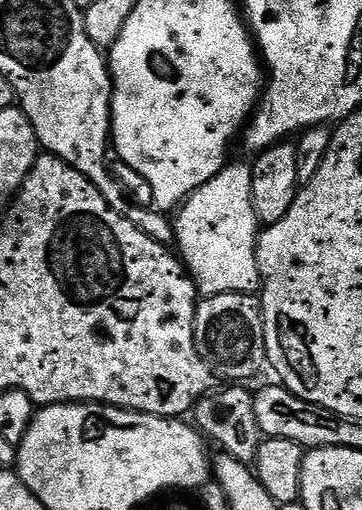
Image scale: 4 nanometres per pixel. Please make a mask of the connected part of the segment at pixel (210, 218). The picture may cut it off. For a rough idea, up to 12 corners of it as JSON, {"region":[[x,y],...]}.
{"region":[[252,168],[186,198],[174,241],[202,297],[257,294]]}

